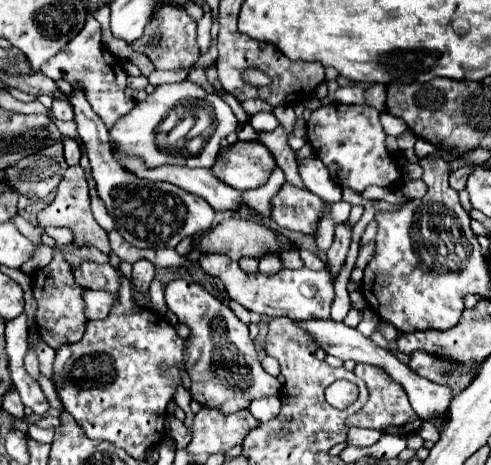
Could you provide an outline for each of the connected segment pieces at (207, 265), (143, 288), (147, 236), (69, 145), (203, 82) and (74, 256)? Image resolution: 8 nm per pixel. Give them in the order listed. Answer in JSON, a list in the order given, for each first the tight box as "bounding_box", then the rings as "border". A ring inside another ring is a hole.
[{"bounding_box":[202,256,334,320],"border":[[[202,256],[202,270],[222,282],[230,298],[250,312],[268,314],[268,316],[288,316],[292,320],[328,320],[330,304],[334,300],[334,286],[330,274],[324,270],[314,272],[308,268],[300,270],[280,270],[276,276],[260,276],[258,272],[248,276],[240,270],[238,262],[232,262],[228,256]]]},{"bounding_box":[132,260,154,292],"border":[[[138,260],[132,264],[132,280],[140,292],[148,292],[150,282],[154,280],[154,264],[150,260]]]},{"bounding_box":[70,88,216,250],"border":[[[74,88],[74,94],[70,96],[70,100],[76,114],[74,122],[78,124],[78,134],[88,148],[88,158],[92,164],[98,194],[104,200],[108,214],[114,218],[116,230],[126,242],[130,242],[136,248],[160,250],[160,248],[174,248],[180,240],[194,236],[198,232],[210,230],[216,210],[204,198],[190,194],[170,182],[144,180],[124,170],[112,156],[106,124],[100,120],[100,116],[92,112],[92,106],[88,104],[80,88]]]},{"bounding_box":[64,136,80,164],"border":[[[64,136],[64,156],[68,164],[78,164],[80,162],[80,146],[76,140]]]},{"bounding_box":[188,66,212,92],"border":[[[192,66],[192,68],[188,70],[188,80],[198,82],[198,84],[200,84],[202,88],[206,88],[208,92],[212,90],[212,88],[210,88],[210,84],[208,84],[208,80],[206,80],[206,74],[204,74],[204,70],[202,70],[202,68],[194,68],[194,66]]]},{"bounding_box":[62,244,108,266],"border":[[[68,244],[66,248],[62,248],[62,252],[68,252],[70,264],[72,266],[82,266],[86,260],[98,262],[98,264],[108,264],[108,256],[104,256],[102,252],[96,252],[96,248],[72,248],[72,244]]]}]

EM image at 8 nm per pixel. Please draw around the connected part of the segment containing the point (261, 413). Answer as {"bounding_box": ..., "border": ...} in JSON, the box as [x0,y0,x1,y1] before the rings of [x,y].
{"bounding_box":[250,396,280,422],"border":[[[262,396],[250,402],[250,412],[256,420],[266,422],[274,416],[278,416],[280,412],[280,398],[278,396]]]}

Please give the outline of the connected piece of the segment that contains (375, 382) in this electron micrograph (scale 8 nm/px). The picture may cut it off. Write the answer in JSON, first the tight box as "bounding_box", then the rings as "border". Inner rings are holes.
{"bounding_box":[348,363,422,436],"border":[[[357,363],[354,374],[366,382],[370,400],[366,402],[366,406],[360,412],[356,412],[354,416],[348,418],[348,426],[376,428],[376,430],[382,430],[384,434],[398,434],[398,436],[408,436],[410,432],[420,428],[422,422],[416,416],[416,412],[412,412],[404,388],[400,388],[400,384],[396,384],[394,380],[388,380],[386,372],[380,372],[380,368],[370,368],[368,364]]]}

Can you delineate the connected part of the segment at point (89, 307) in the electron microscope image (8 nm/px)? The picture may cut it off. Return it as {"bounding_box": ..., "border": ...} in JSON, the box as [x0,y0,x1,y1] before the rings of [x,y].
{"bounding_box":[84,290,118,320],"border":[[[86,290],[84,292],[84,300],[86,300],[86,312],[90,320],[104,320],[108,318],[108,314],[112,312],[114,304],[118,302],[116,294],[110,292],[96,292],[96,290]]]}

